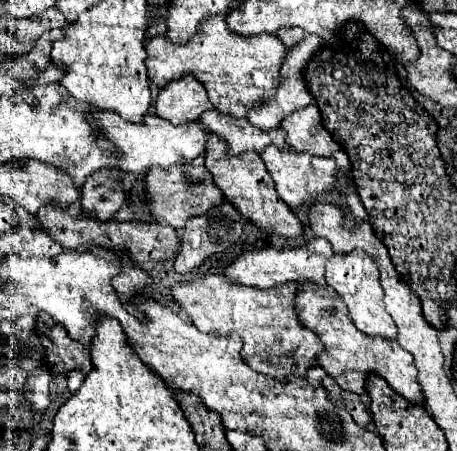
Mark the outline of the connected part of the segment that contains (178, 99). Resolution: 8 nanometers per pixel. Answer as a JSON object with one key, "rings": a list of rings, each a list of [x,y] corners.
{"rings":[[[194,75],[170,81],[156,97],[156,115],[174,125],[194,121],[208,109],[212,109],[212,101],[206,87]]]}

